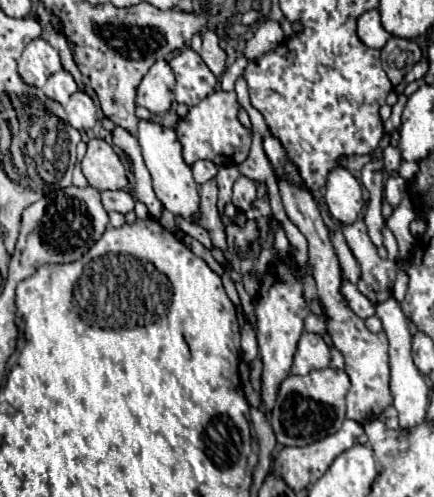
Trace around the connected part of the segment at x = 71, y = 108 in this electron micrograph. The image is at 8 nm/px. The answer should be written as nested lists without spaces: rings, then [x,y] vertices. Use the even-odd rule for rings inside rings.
[[[78,90],[70,98],[70,102],[66,104],[66,114],[70,126],[74,126],[76,130],[90,130],[96,124],[96,106],[92,98],[82,90]]]

